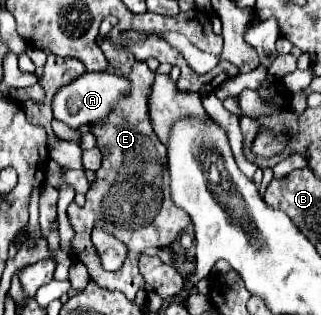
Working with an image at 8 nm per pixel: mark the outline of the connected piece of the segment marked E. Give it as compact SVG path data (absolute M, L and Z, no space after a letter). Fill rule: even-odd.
M107 16L99 28L99 46L107 60L113 64L113 72L129 78L133 82L131 94L121 100L105 126L93 124L93 134L97 136L97 146L103 152L101 168L97 170L97 182L91 184L85 206L71 204L67 214L75 228L75 256L87 266L89 276L103 288L121 290L127 298L135 298L135 294L145 288L145 280L139 272L139 258L145 248L151 246L169 246L187 226L191 226L189 214L179 206L173 206L169 198L169 164L167 164L167 148L153 134L153 124L149 122L149 94L153 90L155 72L149 70L145 62L137 62L127 48L113 48L109 40L103 40L111 26L117 22L115 16ZM97 220L103 220L103 228L111 232L115 238L125 242L127 260L119 272L93 272L89 266L89 248L91 248L91 230Z

